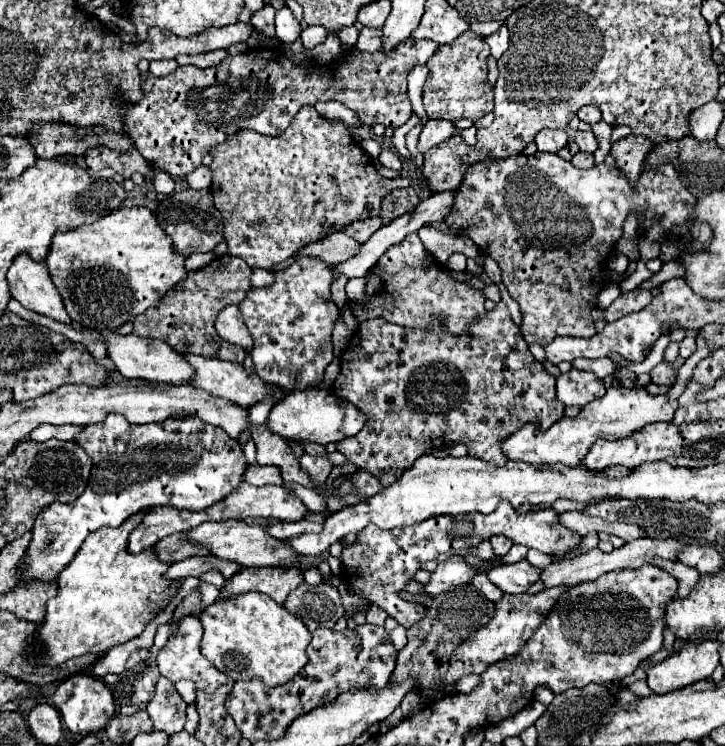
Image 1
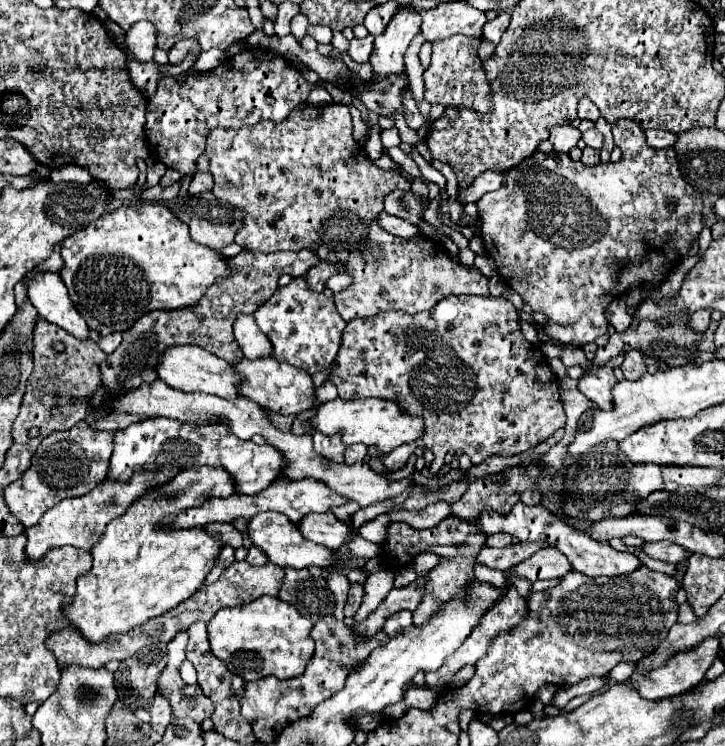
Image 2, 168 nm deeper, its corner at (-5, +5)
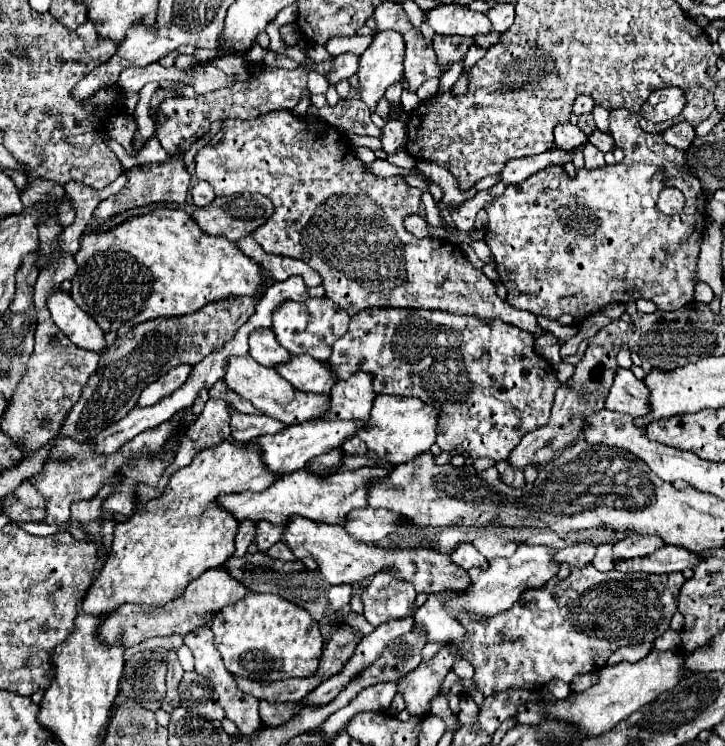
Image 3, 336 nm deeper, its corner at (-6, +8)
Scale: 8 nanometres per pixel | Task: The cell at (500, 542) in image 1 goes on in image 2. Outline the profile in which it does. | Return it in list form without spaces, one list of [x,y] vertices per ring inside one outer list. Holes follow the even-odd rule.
[[[493,533],[491,537],[487,537],[487,543],[489,547],[505,547],[505,545],[511,545],[511,535],[509,533]]]

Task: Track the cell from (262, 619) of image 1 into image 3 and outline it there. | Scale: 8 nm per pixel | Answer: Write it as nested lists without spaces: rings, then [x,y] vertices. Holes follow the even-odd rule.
[[[250,592],[244,600],[224,606],[212,620],[214,646],[224,666],[234,674],[260,682],[312,676],[322,656],[324,640],[318,634],[318,622],[304,608],[282,600],[276,594]]]

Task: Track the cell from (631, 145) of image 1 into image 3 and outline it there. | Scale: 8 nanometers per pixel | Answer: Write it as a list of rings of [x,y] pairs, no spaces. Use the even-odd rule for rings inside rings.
[[[686,122],[674,124],[668,130],[660,132],[660,136],[666,140],[666,144],[678,148],[678,150],[686,150],[690,146],[690,142],[694,140],[694,128]]]

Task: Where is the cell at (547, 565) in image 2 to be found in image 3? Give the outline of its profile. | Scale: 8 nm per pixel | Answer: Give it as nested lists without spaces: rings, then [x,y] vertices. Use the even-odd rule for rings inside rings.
[[[576,544],[576,546],[568,546],[564,550],[558,550],[554,554],[554,560],[558,564],[568,564],[570,568],[584,568],[592,562],[596,554],[596,546],[592,544]]]

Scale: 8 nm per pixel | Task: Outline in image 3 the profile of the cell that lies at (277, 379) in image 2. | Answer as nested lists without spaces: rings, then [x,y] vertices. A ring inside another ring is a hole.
[[[292,356],[290,362],[274,368],[300,392],[330,394],[330,388],[334,386],[334,376],[330,374],[328,364],[322,364],[310,356]]]

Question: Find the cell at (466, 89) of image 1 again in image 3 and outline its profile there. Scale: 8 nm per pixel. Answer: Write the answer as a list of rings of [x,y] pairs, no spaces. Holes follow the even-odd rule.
[[[436,34],[432,40],[436,60],[442,66],[442,72],[448,70],[452,64],[460,62],[466,58],[468,50],[474,46],[474,38],[464,38],[464,36],[442,36]]]

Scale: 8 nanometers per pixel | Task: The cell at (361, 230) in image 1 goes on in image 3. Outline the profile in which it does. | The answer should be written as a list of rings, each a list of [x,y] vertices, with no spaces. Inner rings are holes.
[[[414,214],[414,216],[406,216],[406,220],[404,220],[404,228],[406,228],[410,234],[418,236],[418,238],[428,236],[426,220],[424,220],[422,216],[418,216],[418,214]]]

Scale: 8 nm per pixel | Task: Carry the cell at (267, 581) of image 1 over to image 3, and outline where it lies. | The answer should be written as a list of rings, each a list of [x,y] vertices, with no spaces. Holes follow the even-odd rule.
[[[224,566],[222,568],[210,568],[198,580],[190,582],[178,600],[174,600],[162,608],[124,604],[114,614],[110,614],[106,620],[102,620],[102,624],[98,626],[98,638],[106,644],[118,644],[118,640],[120,640],[124,648],[130,648],[130,646],[136,646],[136,644],[140,644],[148,638],[154,638],[154,636],[172,636],[172,634],[184,636],[186,632],[194,630],[196,626],[210,624],[214,614],[220,608],[246,598],[248,592],[250,590],[246,586],[242,586],[238,580],[234,580],[230,576],[230,572],[226,572]],[[206,616],[210,616],[210,620],[206,620]]]

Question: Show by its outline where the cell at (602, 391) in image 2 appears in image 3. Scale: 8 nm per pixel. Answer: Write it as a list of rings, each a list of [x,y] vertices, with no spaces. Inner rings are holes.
[[[616,368],[614,384],[604,400],[606,410],[624,412],[630,416],[644,416],[648,412],[648,390],[632,370]]]

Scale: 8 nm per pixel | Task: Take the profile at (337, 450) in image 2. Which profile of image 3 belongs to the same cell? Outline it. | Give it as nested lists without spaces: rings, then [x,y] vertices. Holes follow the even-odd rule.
[[[356,372],[344,382],[336,382],[330,392],[330,412],[324,420],[368,420],[374,390],[366,372]]]

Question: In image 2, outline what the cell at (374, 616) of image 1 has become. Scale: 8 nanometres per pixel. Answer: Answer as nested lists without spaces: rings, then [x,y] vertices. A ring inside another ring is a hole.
[[[379,571],[379,573],[373,573],[367,583],[363,585],[365,589],[365,595],[363,595],[363,603],[361,607],[357,609],[357,613],[353,615],[355,621],[361,621],[363,617],[367,617],[371,611],[377,609],[377,605],[381,603],[381,599],[385,599],[385,595],[393,589],[393,579],[395,575],[391,571]]]

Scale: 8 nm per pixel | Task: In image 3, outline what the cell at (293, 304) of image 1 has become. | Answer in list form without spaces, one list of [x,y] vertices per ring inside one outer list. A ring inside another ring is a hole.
[[[308,298],[306,302],[294,302],[286,300],[282,306],[274,310],[272,316],[272,332],[276,334],[276,340],[292,354],[302,356],[308,354],[320,362],[326,362],[332,352],[332,344],[346,332],[350,322],[350,316],[346,310],[342,310],[338,304],[334,304],[330,298]]]

